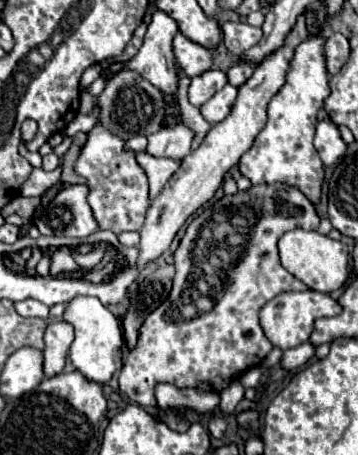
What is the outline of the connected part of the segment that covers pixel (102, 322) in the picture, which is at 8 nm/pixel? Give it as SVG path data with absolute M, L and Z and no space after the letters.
M76 297L66 305L64 321L68 321L76 331L76 337L68 349L68 357L70 357L72 365L88 381L106 385L112 379L112 375L122 367L124 337L122 337L118 319L96 297Z

